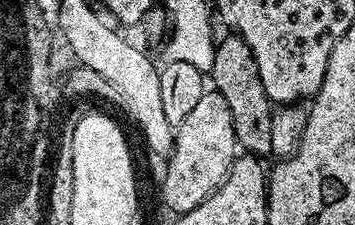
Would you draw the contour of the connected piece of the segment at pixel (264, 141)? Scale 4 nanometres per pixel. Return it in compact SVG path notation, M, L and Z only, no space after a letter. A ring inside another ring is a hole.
M226 33L223 39L221 36L217 40L208 79L213 90L218 91L220 97L224 97L228 110L232 113L235 144L243 152L255 157L269 156L272 149L272 117L276 107L264 93L264 81L260 81L256 59L252 57L252 51L241 37Z

